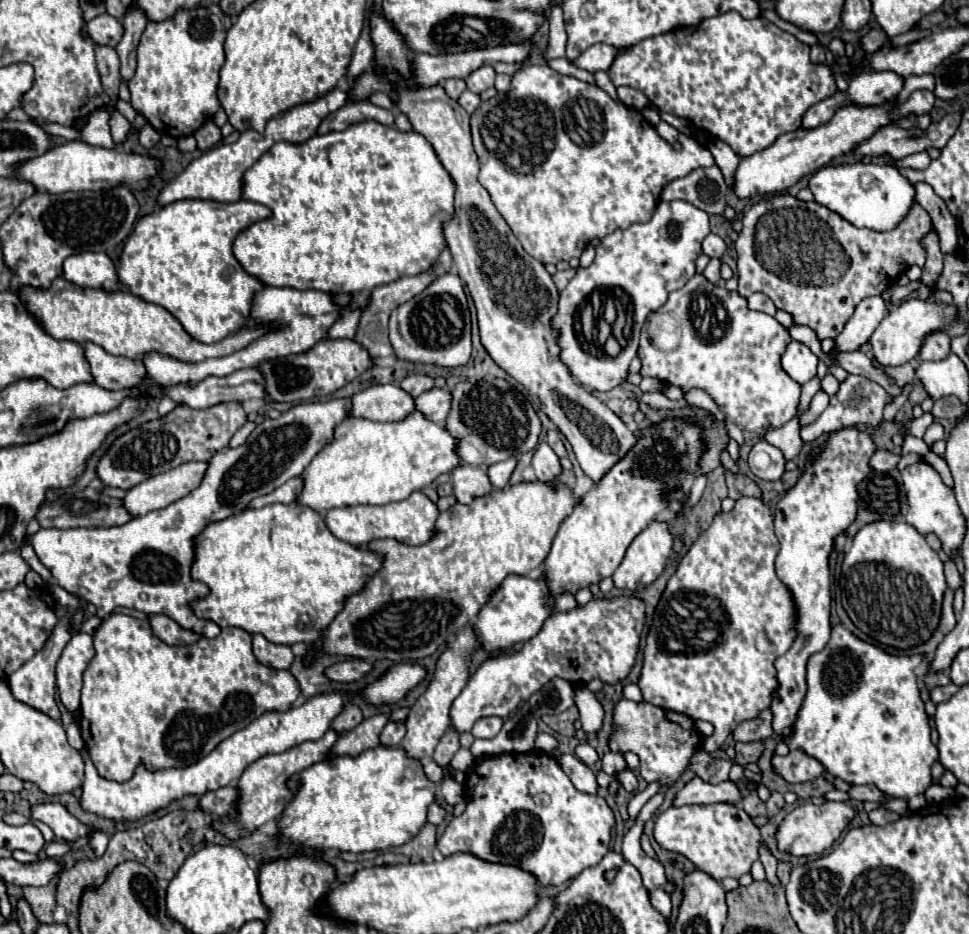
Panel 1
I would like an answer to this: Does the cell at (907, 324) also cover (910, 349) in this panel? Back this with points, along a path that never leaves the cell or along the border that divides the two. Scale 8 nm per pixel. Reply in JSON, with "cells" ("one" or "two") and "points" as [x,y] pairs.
{"cells":"one","points":[[907,337]]}

